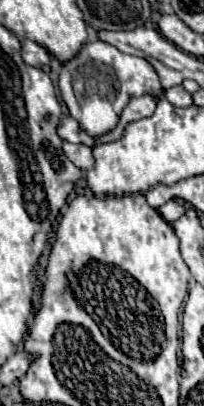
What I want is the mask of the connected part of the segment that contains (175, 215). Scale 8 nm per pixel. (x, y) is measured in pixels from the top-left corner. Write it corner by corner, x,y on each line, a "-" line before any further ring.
171,200
171,202
167,202
165,206
161,206
161,208
159,208
159,212
161,212
161,216
163,216
167,222
175,222
175,220
179,220
179,216
183,216
185,208

